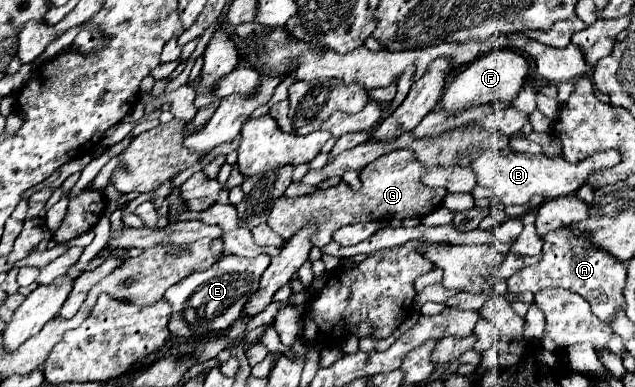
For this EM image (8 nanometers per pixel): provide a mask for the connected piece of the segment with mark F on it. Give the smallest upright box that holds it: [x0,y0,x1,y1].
[441,49,529,111]

